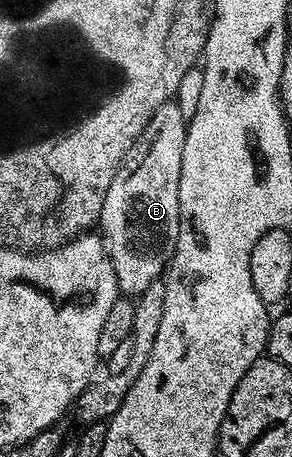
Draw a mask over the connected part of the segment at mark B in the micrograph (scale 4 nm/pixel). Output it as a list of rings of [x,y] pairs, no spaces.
[[[166,102],[157,107],[153,112],[153,117],[134,142],[129,155],[125,157],[124,167],[118,171],[107,190],[99,228],[102,228],[100,231],[107,241],[107,251],[109,259],[113,261],[113,269],[117,271],[117,287],[126,297],[136,298],[143,290],[147,290],[147,286],[151,286],[151,282],[162,279],[165,269],[173,259],[173,251],[181,229],[179,174],[183,166],[186,127],[187,118],[180,112],[177,103]]]

